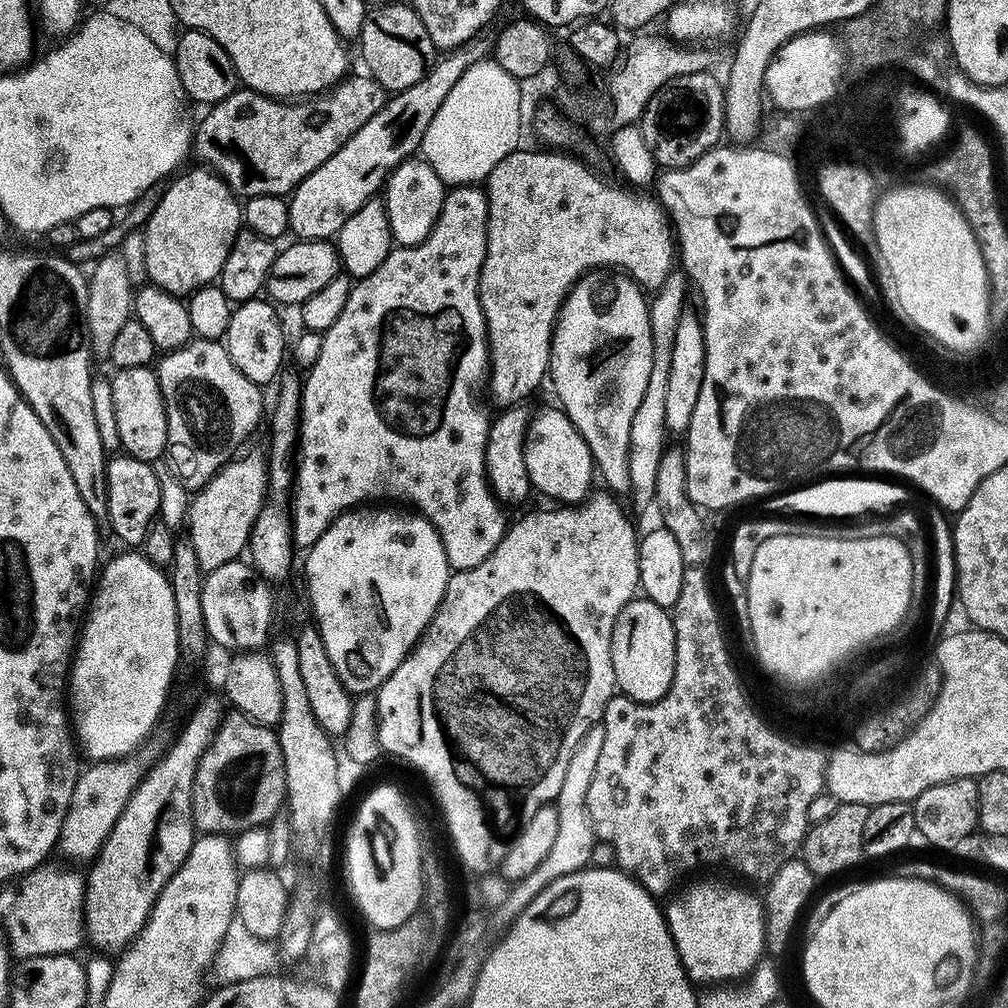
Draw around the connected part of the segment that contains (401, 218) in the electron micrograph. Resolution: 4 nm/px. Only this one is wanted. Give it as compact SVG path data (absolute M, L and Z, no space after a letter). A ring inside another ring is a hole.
M409 158L404 160L388 175L382 189L384 209L388 212L388 221L392 231L393 241L399 247L409 248L421 244L430 230L438 222L438 214L444 205L446 185L438 173L428 165L423 158Z

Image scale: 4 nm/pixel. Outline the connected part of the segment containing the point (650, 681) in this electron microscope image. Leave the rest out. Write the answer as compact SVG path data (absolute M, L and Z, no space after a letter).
M634 598L622 606L614 622L610 658L614 666L617 689L640 704L658 702L670 690L676 661L676 635L669 609L646 598Z

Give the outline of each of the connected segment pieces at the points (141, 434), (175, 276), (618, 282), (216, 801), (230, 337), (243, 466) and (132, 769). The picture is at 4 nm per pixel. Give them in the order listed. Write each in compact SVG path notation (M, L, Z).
M151 367L122 368L115 375L111 382L121 449L139 460L159 461L166 446L166 410L155 371Z
M204 166L195 167L189 172L181 171L175 177L177 180L164 193L162 191L159 193L156 208L142 229L146 246L145 277L155 287L181 298L197 292L219 277L222 262L226 262L226 254L230 254L234 238L242 231L242 204L236 193L230 191L227 182L215 172Z
M619 270L585 272L568 292L552 332L552 357L548 376L556 391L559 407L574 422L578 434L590 446L595 471L604 479L603 487L613 494L632 492L630 478L630 426L648 389L652 373L652 331L649 297L645 289Z
M229 711L220 723L220 729L214 734L210 746L198 762L192 787L192 823L204 834L239 834L251 828L268 825L285 807L286 766L282 758L280 737L267 724L259 724L246 714Z
M264 298L237 303L233 307L230 326L223 338L223 343L228 344L227 359L238 366L238 370L242 370L250 382L261 386L267 386L272 379L273 383L281 375L280 367L284 364L284 328L280 325L280 316L275 310L277 311Z
M263 451L248 452L245 456L230 461L229 464L227 461L202 487L195 489L186 513L186 528L188 524L186 540L194 546L200 568L211 570L218 566L226 566L226 562L231 560L241 559L242 553L248 547L248 535L252 533L258 514L264 509L267 495L268 461Z
M138 757L95 761L87 765L77 776L70 806L62 822L58 845L58 852L65 856L63 857L65 861L87 865L99 855L113 826L117 824L122 810L125 809L126 802L132 797L137 785L143 779L146 763L144 764L143 760Z

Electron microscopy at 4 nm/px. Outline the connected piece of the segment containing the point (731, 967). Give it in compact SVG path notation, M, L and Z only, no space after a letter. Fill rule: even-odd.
M700 880L697 884L689 883L681 896L673 895L666 904L666 919L668 921L668 929L672 935L672 940L676 944L676 949L680 955L680 961L682 966L688 972L688 979L692 981L696 986L719 986L721 984L727 984L729 982L743 981L747 976L755 970L757 964L760 963L762 957L766 952L766 945L764 943L764 905L759 895L755 896L752 892L747 892L744 888L735 888L732 884L723 884L720 880Z

